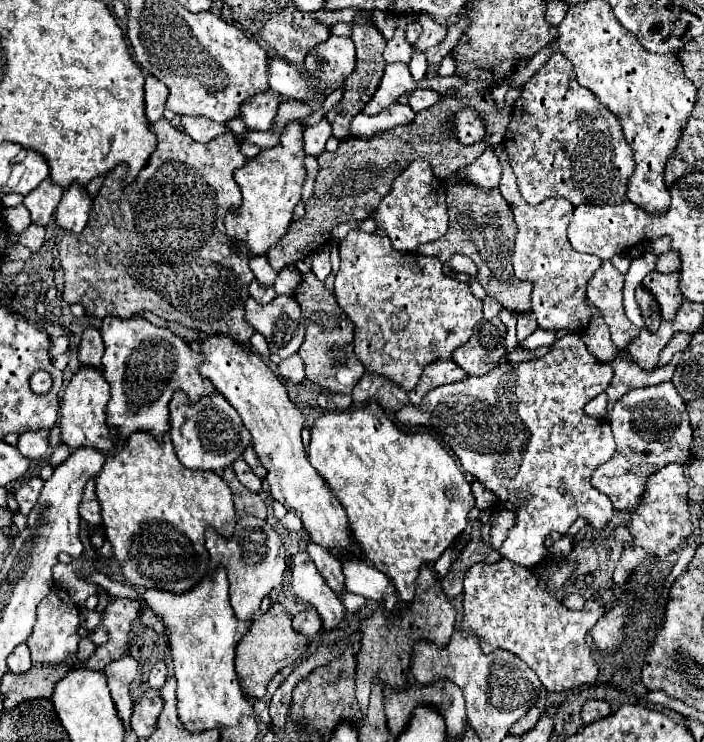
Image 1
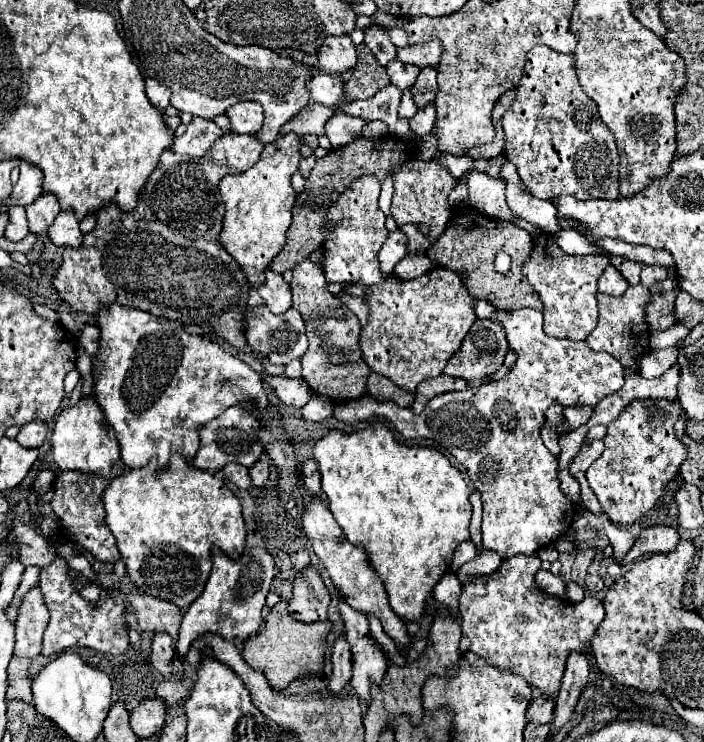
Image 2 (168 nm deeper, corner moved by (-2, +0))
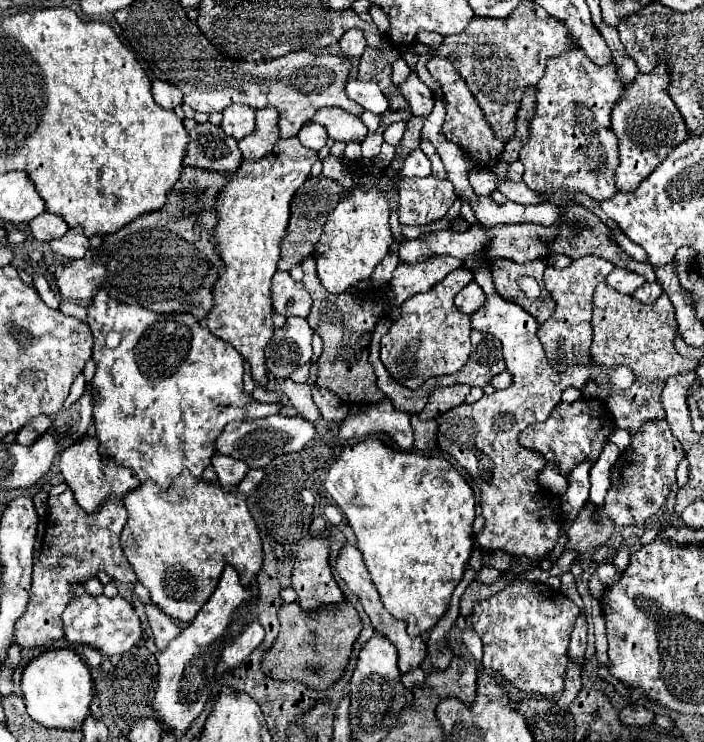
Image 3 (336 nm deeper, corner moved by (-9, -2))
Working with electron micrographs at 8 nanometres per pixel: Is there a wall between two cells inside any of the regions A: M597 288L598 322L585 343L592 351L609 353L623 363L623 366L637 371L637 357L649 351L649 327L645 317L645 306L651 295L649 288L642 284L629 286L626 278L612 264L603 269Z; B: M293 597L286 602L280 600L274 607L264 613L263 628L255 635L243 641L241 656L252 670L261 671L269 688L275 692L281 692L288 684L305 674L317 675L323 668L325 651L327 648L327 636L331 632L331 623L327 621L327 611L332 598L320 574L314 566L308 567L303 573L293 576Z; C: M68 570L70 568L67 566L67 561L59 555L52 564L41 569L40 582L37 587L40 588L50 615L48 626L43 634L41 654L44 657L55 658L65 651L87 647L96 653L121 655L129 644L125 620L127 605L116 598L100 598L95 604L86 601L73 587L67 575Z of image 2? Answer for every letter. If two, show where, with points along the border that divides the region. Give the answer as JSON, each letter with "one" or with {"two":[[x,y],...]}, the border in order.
{"A":{"two":[[629,286],[619,296],[599,292]]},"B":{"two":[[289,602],[287,610],[297,620],[303,622],[326,621]]},"C":"one"}

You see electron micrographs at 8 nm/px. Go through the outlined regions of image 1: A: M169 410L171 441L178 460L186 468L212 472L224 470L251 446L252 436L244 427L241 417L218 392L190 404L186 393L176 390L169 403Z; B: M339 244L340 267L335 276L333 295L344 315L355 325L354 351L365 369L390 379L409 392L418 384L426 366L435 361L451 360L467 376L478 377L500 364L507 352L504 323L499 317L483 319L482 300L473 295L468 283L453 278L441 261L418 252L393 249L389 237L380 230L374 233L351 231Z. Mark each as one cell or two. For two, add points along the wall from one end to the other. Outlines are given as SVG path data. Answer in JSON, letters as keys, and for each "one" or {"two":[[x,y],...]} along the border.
{"A":"one","B":{"two":[[482,318],[473,327],[471,335],[451,354],[451,359]]}}

